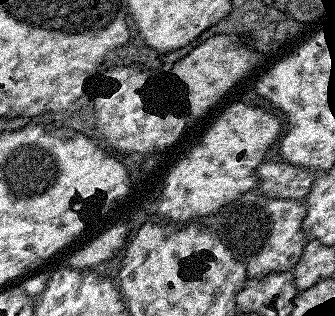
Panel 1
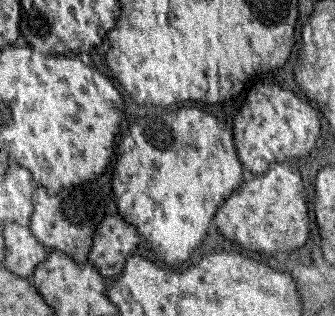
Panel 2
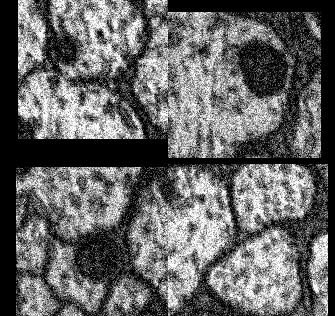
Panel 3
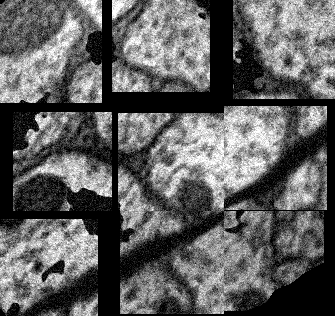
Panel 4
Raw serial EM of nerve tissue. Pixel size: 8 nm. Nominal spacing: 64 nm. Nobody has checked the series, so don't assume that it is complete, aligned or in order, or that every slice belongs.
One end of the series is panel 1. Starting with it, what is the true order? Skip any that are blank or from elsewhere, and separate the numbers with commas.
1, 4, 3, 2

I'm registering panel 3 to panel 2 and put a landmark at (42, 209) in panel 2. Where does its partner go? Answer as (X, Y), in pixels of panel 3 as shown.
(58, 258)

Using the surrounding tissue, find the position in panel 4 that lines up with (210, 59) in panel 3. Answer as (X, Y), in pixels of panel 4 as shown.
(35, 247)

